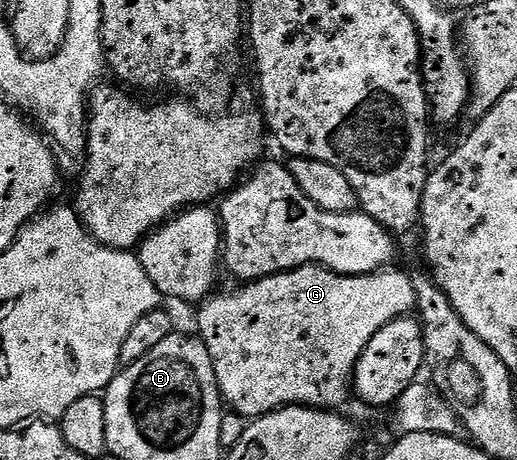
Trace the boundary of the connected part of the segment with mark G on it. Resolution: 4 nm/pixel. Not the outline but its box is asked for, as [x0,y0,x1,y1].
[195,264,416,418]

